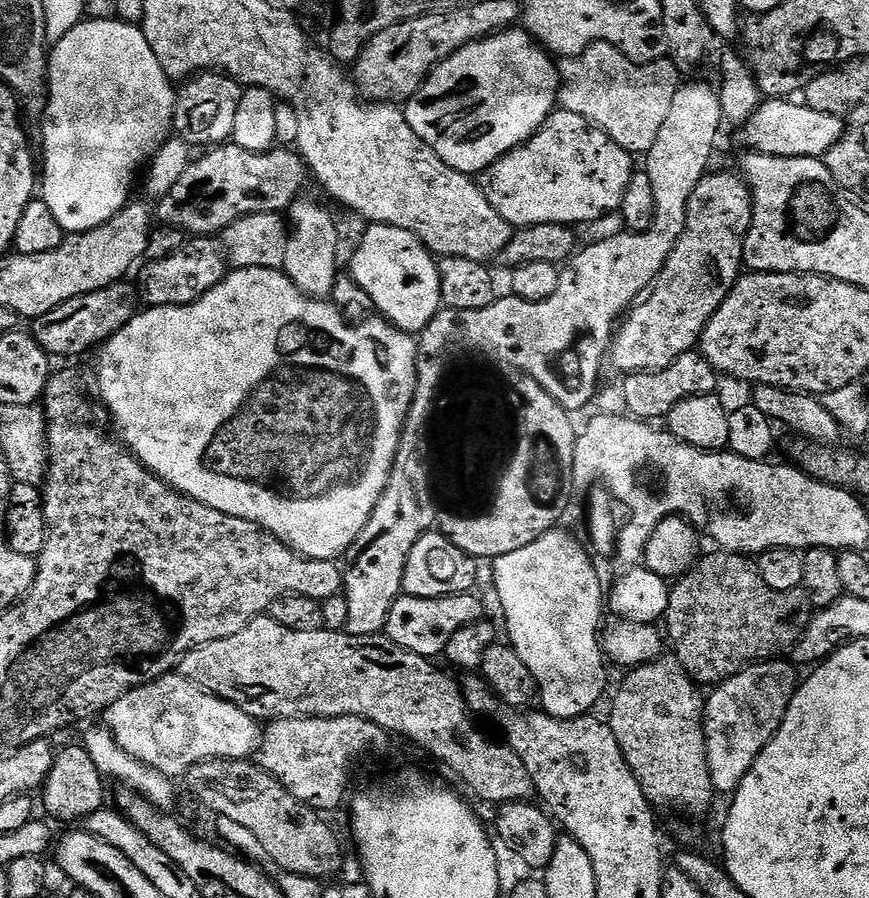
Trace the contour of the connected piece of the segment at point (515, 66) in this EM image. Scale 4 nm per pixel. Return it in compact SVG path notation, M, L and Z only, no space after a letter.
M513 26L507 32L495 32L495 34L488 36L485 40L479 40L470 46L462 46L453 56L442 61L428 75L424 85L414 94L414 98L408 101L406 107L403 109L403 114L410 122L414 134L418 134L418 138L422 138L422 142L426 142L426 146L430 146L430 150L434 150L434 154L438 154L438 158L442 158L442 162L446 162L446 166L450 166L459 172L479 174L488 171L494 162L498 162L498 158L502 158L507 152L517 148L519 144L525 144L543 126L548 115L557 107L559 95L560 75L558 73L557 63L545 49L541 48L532 39L529 33L521 30L519 27Z

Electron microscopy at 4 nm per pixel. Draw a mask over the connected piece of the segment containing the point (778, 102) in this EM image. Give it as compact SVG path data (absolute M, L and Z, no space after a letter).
M768 98L761 103L748 121L739 129L740 144L744 150L760 152L763 156L782 158L822 158L842 138L845 121L834 114L822 114L822 110L809 108L803 102L797 104L788 98Z

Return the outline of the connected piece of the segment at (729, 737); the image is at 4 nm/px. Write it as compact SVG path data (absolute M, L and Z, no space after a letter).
M784 658L762 660L736 672L729 680L715 685L709 691L712 693L707 693L704 705L706 758L712 786L717 793L735 793L750 766L754 766L758 754L762 754L782 726L798 687L795 670Z

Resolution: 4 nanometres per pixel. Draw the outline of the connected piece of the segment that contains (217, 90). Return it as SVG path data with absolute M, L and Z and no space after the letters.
M201 72L181 83L176 93L174 132L185 144L196 150L208 150L231 141L238 102L242 102L244 88L231 76L222 72Z

